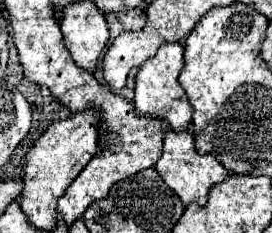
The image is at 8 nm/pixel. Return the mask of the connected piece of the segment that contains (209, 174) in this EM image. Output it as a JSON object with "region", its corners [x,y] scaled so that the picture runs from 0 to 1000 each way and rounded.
{"region":[[[691,562],[603,571],[603,648],[596,648],[596,674],[574,691],[574,734],[610,777],[610,794],[669,854],[676,880],[699,880],[706,863],[757,880],[772,803],[838,760],[838,734],[824,725],[824,708],[794,691],[779,665],[728,665],[713,631],[713,588]]]}

